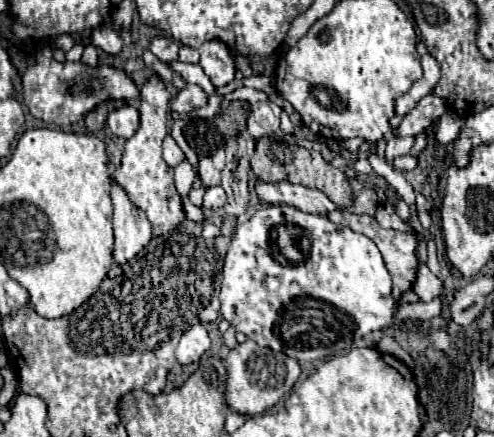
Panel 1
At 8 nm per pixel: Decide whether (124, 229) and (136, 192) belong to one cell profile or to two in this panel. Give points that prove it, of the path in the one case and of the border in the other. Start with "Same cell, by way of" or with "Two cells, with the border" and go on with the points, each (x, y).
Two cells, with the border (113, 181), (121, 186), (124, 193), (127, 194), (127, 198), (139, 210), (145, 213), (152, 226), (152, 237)

